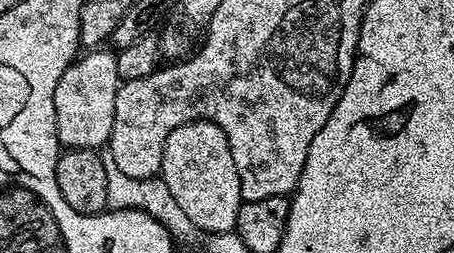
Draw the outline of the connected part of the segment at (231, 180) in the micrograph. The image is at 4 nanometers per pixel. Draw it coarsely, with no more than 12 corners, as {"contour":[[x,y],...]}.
{"contour":[[208,119],[168,137],[160,177],[195,229],[236,228],[242,182]]}

